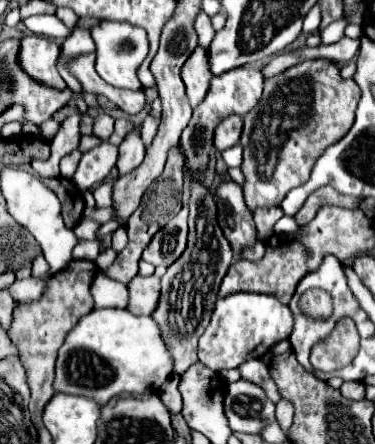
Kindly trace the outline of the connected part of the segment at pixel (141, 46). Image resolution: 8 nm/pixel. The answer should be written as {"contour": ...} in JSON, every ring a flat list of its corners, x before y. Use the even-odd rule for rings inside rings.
{"contour":[[103,20,99,24,95,24,91,28,91,38,97,46,97,74,107,82,113,84,117,88,129,88,129,90,139,90,141,82,137,78,137,70,141,66,141,62,147,58,149,52,149,42,147,42,147,32,143,28,137,28,133,24,127,22,109,22],[123,40,131,40,133,42,133,50,121,50,119,42]]}

